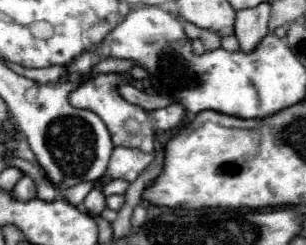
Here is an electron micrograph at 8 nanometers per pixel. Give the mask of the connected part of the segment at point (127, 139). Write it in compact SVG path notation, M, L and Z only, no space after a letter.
M99 73L93 79L81 83L79 89L75 89L75 93L69 95L69 103L79 109L89 109L89 111L97 113L103 119L103 123L107 125L115 147L135 147L145 153L153 153L153 143L157 139L157 133L167 133L167 131L179 127L183 123L183 117L187 111L183 109L183 105L177 105L177 103L173 107L145 111L121 97L121 93L119 93L121 83L131 83L133 87L143 91L143 83L133 79L129 73Z

